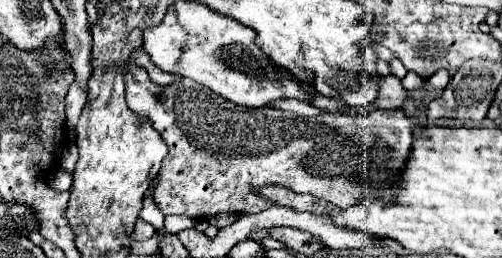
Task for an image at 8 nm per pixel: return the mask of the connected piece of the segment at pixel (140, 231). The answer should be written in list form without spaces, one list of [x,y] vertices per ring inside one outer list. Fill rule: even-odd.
[[[138,218],[135,222],[135,228],[134,232],[132,233],[132,238],[136,241],[143,241],[151,238],[154,232],[155,228],[151,224],[143,221],[141,218]]]

